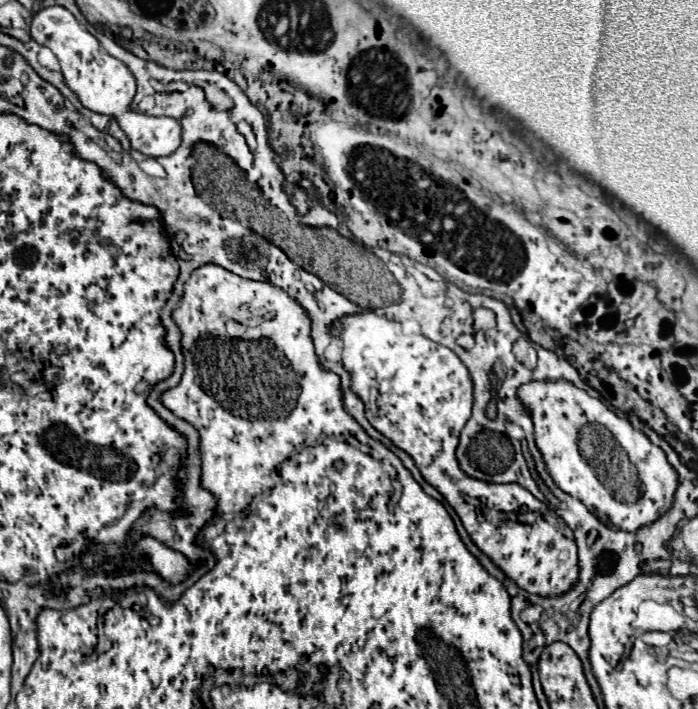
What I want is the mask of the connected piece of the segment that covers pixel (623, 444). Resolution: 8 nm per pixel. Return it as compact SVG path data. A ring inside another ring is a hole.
M530 381L516 391L518 401L530 413L534 439L554 483L568 495L580 499L586 509L612 529L636 531L648 521L668 511L678 475L668 465L664 451L634 429L628 419L620 419L600 399L586 395L570 381ZM590 425L600 425L600 435L588 435Z

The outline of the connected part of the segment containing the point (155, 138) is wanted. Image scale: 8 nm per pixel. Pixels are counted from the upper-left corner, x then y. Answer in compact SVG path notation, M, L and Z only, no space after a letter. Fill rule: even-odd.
M52 5L40 9L32 19L30 35L38 45L48 47L58 57L64 81L78 95L80 103L86 109L102 115L112 115L116 119L120 129L130 139L132 149L148 157L166 157L180 147L180 123L170 117L152 117L146 113L138 113L130 107L136 95L136 79L132 71L120 59L102 53L98 39L88 33L66 7Z

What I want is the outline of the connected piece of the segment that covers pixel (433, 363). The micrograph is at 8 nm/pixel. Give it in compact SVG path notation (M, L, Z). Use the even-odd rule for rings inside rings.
M374 311L344 315L340 317L340 323L344 325L340 331L340 339L344 343L342 365L350 373L350 389L364 403L364 415L370 425L414 459L422 477L430 485L436 485L444 499L454 507L478 549L486 553L520 589L542 597L559 596L570 590L578 581L576 541L570 527L524 487L472 481L470 477L464 477L456 465L456 441L472 409L472 379L456 353L440 343L430 341L422 333L406 335L396 319L378 315ZM488 515L500 515L500 521L492 523L488 521Z

